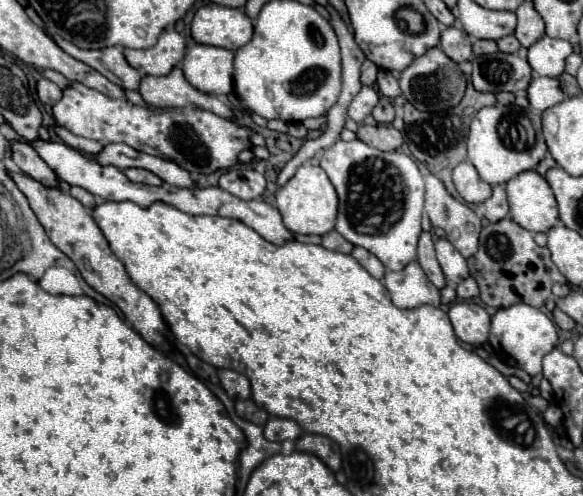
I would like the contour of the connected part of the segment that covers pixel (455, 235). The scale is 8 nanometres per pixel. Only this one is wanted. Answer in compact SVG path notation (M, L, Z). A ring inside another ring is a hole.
M428 173L426 181L426 213L432 227L446 231L446 239L468 259L478 251L478 237L482 231L482 221L476 213L456 201L444 187L444 183Z

